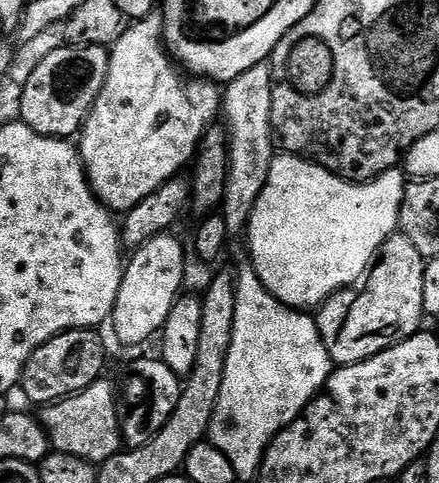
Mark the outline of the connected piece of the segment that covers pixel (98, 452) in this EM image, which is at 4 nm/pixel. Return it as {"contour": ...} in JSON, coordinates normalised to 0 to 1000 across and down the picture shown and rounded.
{"contour":[[[241,785],[212,789],[187,812],[146,822],[103,841],[91,872],[130,936],[189,946],[207,959],[230,959],[280,936],[282,907],[273,878],[273,839],[260,832],[260,805]]]}

